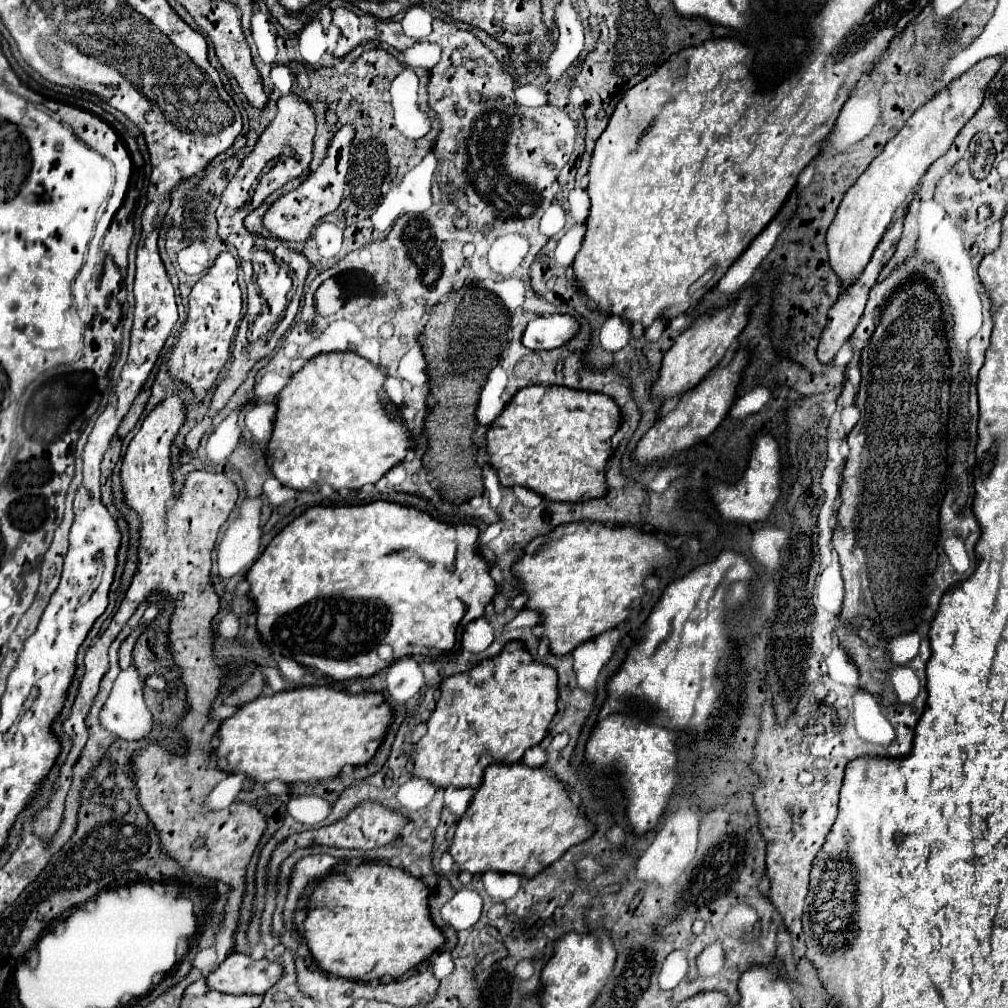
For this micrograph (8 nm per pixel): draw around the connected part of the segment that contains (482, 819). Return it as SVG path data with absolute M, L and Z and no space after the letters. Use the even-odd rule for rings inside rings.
M492 763L486 767L484 783L456 825L448 853L454 857L458 871L470 871L474 875L482 875L484 871L498 871L534 877L544 867L562 857L572 845L586 841L594 829L594 823L590 823L586 815L580 815L580 807L572 805L566 785L550 769L528 767L524 763Z

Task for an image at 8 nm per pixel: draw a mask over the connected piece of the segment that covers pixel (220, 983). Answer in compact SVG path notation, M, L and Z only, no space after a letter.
M232 953L216 971L206 977L206 981L208 987L216 991L226 991L232 995L262 995L276 985L282 975L284 967L280 961L268 961L266 957L252 959L246 953Z

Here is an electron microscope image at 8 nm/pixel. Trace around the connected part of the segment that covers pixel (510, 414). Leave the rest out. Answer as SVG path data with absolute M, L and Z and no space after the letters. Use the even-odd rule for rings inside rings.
M558 385L524 387L514 395L488 431L488 453L492 455L490 463L498 469L502 485L524 485L550 501L590 501L604 497L608 493L606 467L612 457L612 437L618 431L620 419L620 407L608 395Z

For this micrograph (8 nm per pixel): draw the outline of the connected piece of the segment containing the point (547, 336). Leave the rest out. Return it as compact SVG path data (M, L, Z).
M566 313L536 317L528 323L522 343L532 351L550 351L568 343L580 331L580 323Z

